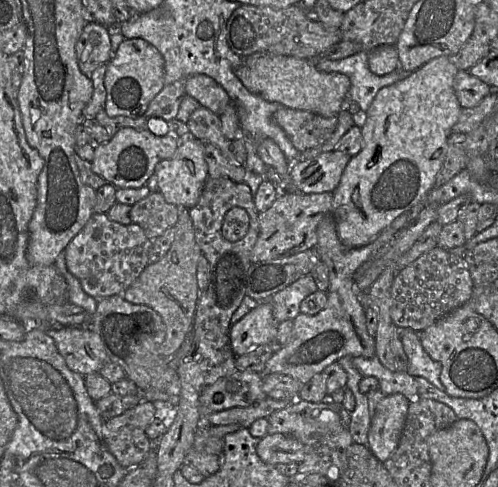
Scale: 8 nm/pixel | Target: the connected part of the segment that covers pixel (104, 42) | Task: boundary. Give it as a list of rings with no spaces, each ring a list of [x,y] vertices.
[[[86,23],[76,52],[80,70],[91,79],[92,73],[113,56],[108,28],[99,23]]]

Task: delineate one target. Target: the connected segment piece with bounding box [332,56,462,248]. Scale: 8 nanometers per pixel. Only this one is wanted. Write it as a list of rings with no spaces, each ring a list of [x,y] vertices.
[[[440,56],[430,60],[420,68],[413,71],[408,77],[398,82],[381,88],[365,114],[365,122],[361,127],[363,147],[360,152],[351,157],[345,167],[340,182],[333,193],[332,214],[334,217],[336,231],[341,243],[348,248],[359,248],[373,242],[378,235],[390,227],[391,223],[405,212],[409,212],[414,206],[426,199],[436,183],[436,176],[440,172],[448,147],[448,137],[452,127],[457,122],[462,107],[457,99],[453,87],[454,79],[459,69],[449,60],[448,56]]]

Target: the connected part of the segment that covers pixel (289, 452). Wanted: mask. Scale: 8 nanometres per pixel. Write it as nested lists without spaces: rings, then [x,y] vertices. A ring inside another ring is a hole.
[[[267,434],[257,445],[258,456],[271,465],[298,463],[305,458],[301,441],[290,434]]]

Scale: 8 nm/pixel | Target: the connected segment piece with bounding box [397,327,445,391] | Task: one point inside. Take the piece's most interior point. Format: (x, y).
(420, 364)

